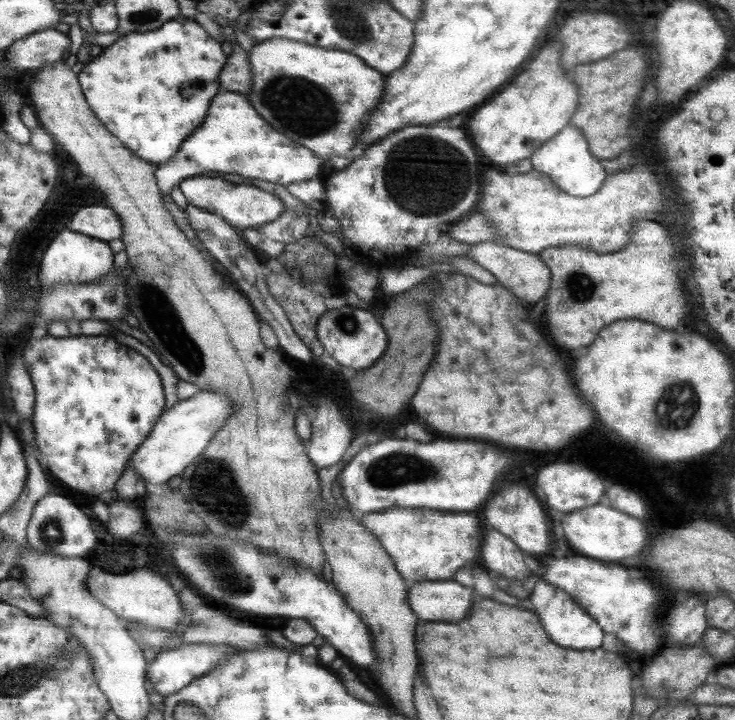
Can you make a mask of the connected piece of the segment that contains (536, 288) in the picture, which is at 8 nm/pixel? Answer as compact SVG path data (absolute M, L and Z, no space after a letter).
M486 242L470 246L467 256L494 274L497 282L512 290L527 303L537 303L550 288L551 272L536 254L522 252L522 250L516 250L495 242Z

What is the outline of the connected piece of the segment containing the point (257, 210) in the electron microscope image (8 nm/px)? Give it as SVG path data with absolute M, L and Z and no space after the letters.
M198 176L198 178L184 180L179 187L189 204L194 204L202 210L208 210L210 214L222 216L226 222L230 223L230 226L237 230L254 229L261 227L264 223L272 223L287 210L284 203L275 194L268 193L254 185L232 184L232 182L226 182L220 178Z

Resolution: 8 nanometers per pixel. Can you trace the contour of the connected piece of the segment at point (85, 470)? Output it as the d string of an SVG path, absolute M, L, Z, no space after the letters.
M46 335L44 338L30 337L30 346L24 348L22 352L22 358L29 371L29 375L32 384L35 388L35 405L34 414L32 417L32 423L34 432L36 433L36 443L41 452L41 455L48 462L47 472L56 476L58 480L62 481L62 484L74 488L74 490L80 490L84 494L98 494L98 497L104 498L104 496L114 489L114 485L120 479L123 472L129 466L130 459L137 452L141 444L149 438L153 432L153 428L157 420L164 414L164 390L162 390L162 382L160 382L160 376L158 372L152 368L152 364L144 358L144 356L122 343L118 343L113 336L98 335L98 336L69 336L69 337L55 337Z

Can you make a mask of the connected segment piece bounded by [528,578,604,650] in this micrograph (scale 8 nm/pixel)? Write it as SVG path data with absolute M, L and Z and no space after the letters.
M540 578L529 597L530 604L546 628L550 628L550 636L558 640L564 648L578 648L578 650L594 650L602 646L604 630L601 625L590 616L584 608L572 599L568 592Z

